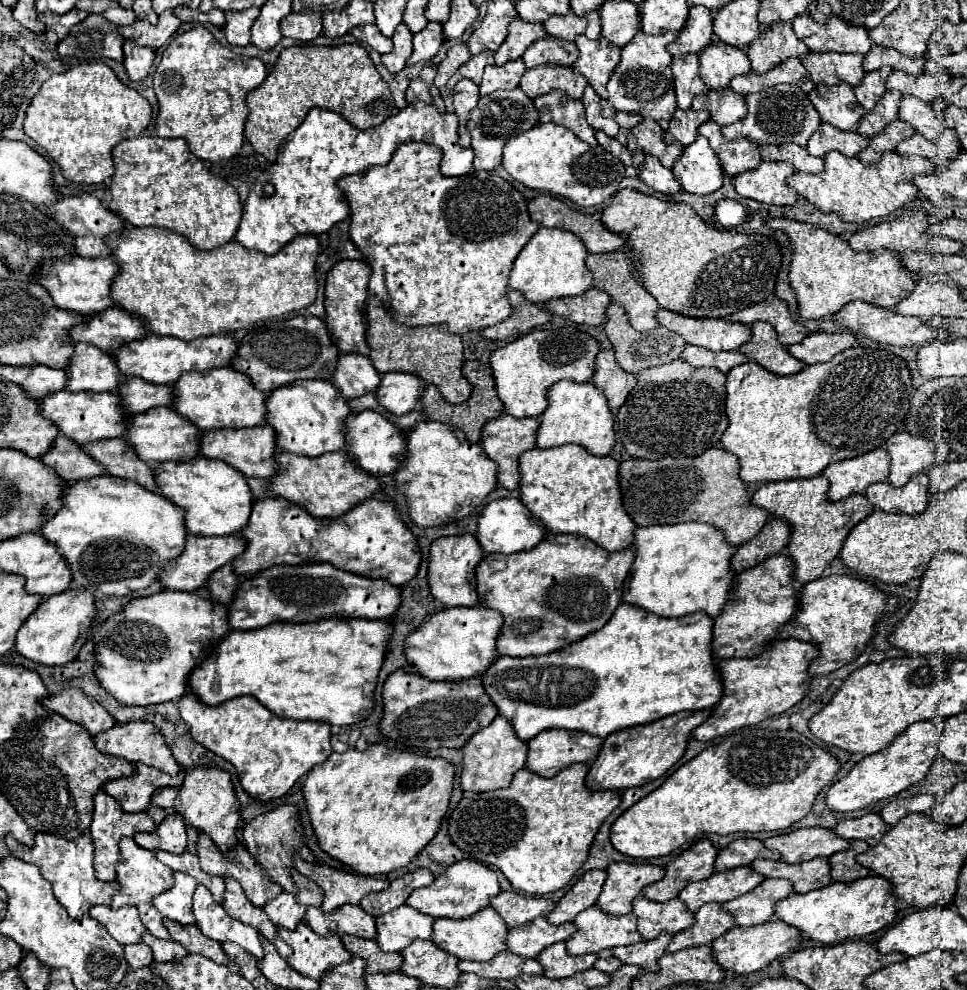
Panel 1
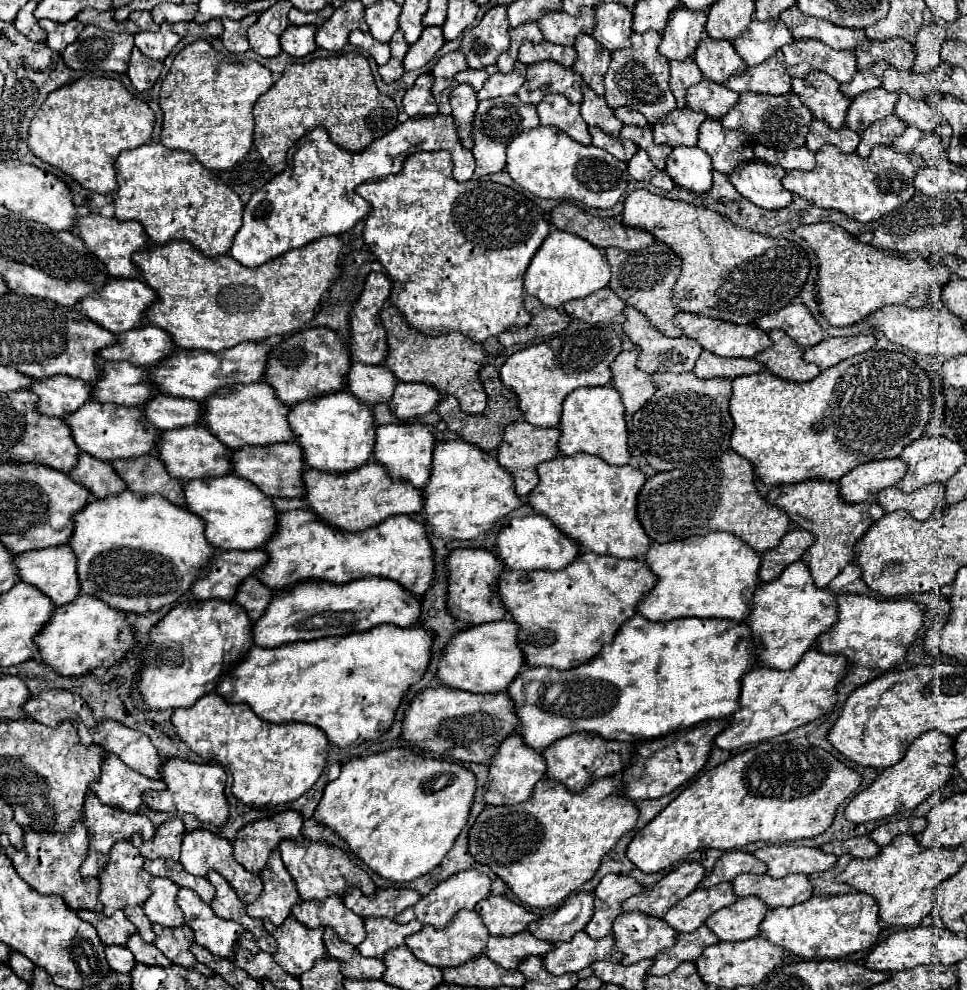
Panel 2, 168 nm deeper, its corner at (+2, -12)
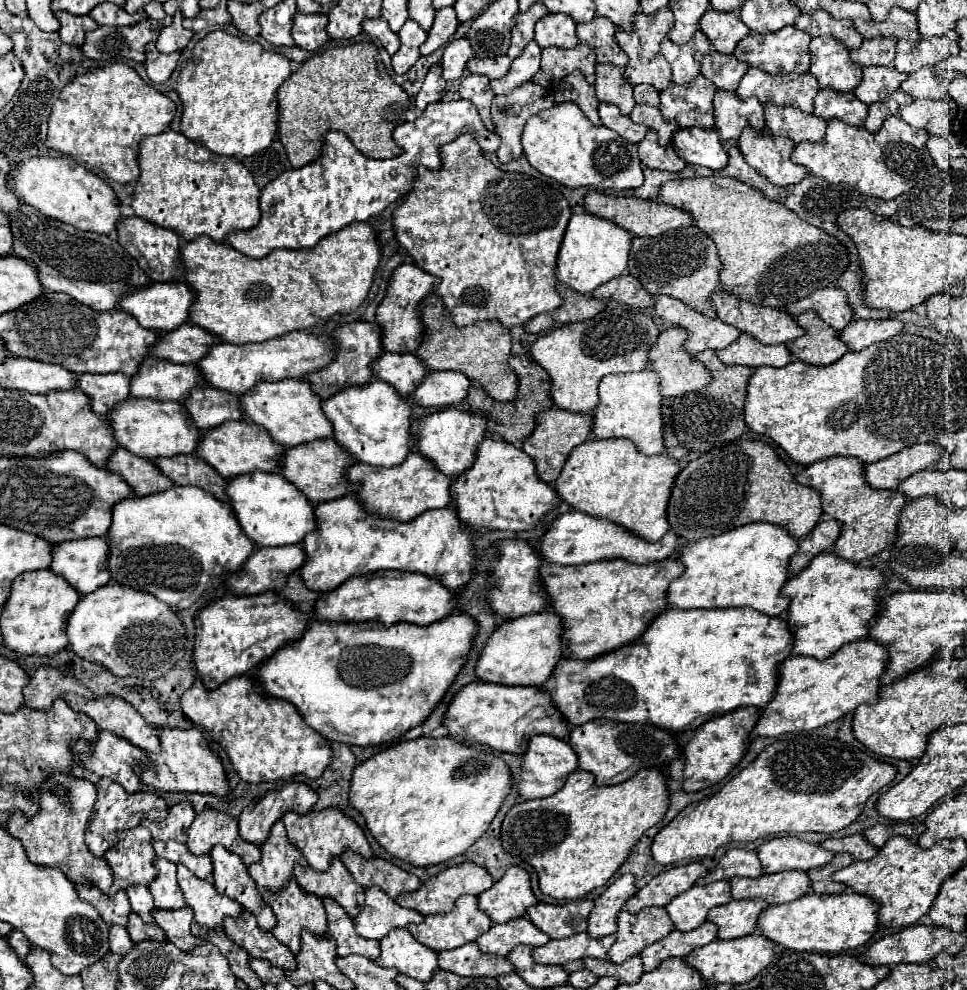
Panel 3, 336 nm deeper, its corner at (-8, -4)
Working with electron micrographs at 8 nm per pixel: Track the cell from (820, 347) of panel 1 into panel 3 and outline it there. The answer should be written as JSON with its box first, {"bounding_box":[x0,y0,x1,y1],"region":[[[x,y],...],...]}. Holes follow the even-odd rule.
{"bounding_box":[839,320,903,352],"region":[[[853,320],[841,332],[839,338],[847,344],[849,350],[857,352],[875,342],[887,340],[903,330],[901,320]]]}

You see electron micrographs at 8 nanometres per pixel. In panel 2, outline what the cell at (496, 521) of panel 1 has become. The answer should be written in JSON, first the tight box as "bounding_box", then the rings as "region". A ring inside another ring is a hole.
{"bounding_box":[497,514,581,570],"region":[[[533,514],[533,516],[523,516],[523,518],[513,518],[497,536],[497,554],[505,562],[507,568],[511,570],[563,570],[577,558],[581,552],[579,544],[571,540],[569,536],[561,534],[559,528],[545,516]]]}

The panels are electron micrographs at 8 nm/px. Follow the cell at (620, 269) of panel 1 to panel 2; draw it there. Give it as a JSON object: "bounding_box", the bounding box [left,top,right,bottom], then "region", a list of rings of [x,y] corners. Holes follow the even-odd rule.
{"bounding_box":[607,242,681,338],"region":[[[655,242],[649,248],[631,250],[631,252],[609,248],[607,250],[607,260],[611,264],[609,288],[619,298],[623,298],[629,306],[635,306],[637,310],[647,314],[651,324],[661,334],[675,336],[675,338],[681,336],[681,326],[677,326],[673,322],[673,316],[679,310],[677,310],[675,302],[671,302],[671,292],[673,292],[673,286],[677,282],[677,274],[681,270],[681,258],[677,258],[677,254],[673,254],[673,250],[669,250],[669,246],[665,246],[663,242]]]}

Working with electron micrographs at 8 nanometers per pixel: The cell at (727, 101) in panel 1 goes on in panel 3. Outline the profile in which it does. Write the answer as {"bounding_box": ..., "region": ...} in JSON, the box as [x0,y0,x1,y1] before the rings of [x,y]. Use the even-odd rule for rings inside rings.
{"bounding_box":[701,52,749,92],"region":[[[711,52],[707,58],[701,58],[701,76],[711,80],[717,90],[735,92],[747,70],[749,66],[737,62],[735,56],[723,58],[721,54]]]}

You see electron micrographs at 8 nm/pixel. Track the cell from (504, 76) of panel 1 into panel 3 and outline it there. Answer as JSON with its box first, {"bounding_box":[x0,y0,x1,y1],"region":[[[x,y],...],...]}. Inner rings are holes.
{"bounding_box":[491,40,541,94],"region":[[[531,40],[523,50],[523,54],[511,62],[509,72],[499,80],[491,80],[491,90],[495,94],[507,94],[521,82],[531,80],[533,74],[539,70],[539,60],[541,60],[541,48]]]}

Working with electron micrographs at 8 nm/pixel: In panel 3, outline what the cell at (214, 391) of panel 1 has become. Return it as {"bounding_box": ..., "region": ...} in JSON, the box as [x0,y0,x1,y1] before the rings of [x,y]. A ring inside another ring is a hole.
{"bounding_box":[239,380,333,446],"region":[[[279,380],[279,382],[259,382],[251,392],[239,396],[239,406],[243,420],[261,426],[269,436],[281,446],[299,446],[317,438],[329,438],[333,434],[331,424],[327,424],[319,396],[309,390],[305,380]]]}

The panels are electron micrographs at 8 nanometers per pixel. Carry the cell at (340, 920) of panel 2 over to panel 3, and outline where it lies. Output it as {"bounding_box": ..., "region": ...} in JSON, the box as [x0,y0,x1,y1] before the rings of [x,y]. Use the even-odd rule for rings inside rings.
{"bounding_box":[295,858,365,918],"region":[[[337,858],[331,862],[331,870],[323,874],[315,874],[311,868],[295,870],[295,878],[305,894],[313,894],[319,898],[333,898],[351,918],[357,918],[365,906],[365,896],[361,886],[351,878],[349,870]]]}

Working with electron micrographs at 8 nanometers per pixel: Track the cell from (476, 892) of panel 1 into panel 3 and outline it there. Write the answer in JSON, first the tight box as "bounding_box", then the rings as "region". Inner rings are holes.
{"bounding_box":[397,862,493,916],"region":[[[463,862],[463,864],[457,864],[457,866],[449,866],[447,870],[443,870],[441,874],[437,874],[429,882],[425,882],[413,894],[397,898],[397,904],[403,906],[403,908],[409,908],[409,910],[415,910],[415,912],[419,912],[423,916],[445,914],[445,912],[455,910],[455,900],[459,896],[463,896],[463,894],[479,896],[481,892],[489,890],[491,886],[493,886],[493,878],[491,878],[491,874],[487,874],[487,870],[483,866],[477,866],[477,864],[471,864],[471,862]]]}

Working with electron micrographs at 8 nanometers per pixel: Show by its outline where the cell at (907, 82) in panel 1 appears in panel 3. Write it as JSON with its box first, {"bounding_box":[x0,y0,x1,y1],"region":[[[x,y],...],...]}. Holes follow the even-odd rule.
{"bounding_box":[893,36,951,74],"region":[[[947,36],[921,40],[919,46],[911,46],[911,42],[899,40],[893,66],[899,72],[913,74],[923,66],[937,66],[941,60],[947,60],[949,56],[951,56],[951,44]]]}

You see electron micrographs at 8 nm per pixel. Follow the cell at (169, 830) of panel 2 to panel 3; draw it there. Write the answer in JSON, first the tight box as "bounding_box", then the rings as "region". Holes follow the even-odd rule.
{"bounding_box":[145,802,195,842],"region":[[[189,802],[175,804],[169,808],[169,814],[163,822],[145,822],[145,826],[151,830],[155,840],[167,842],[167,840],[177,840],[177,842],[187,842],[187,828],[195,820],[193,806]]]}

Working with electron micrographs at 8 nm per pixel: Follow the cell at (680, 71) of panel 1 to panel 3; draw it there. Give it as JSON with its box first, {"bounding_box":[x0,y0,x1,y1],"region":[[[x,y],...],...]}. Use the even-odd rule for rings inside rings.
{"bounding_box":[661,32,711,86],"region":[[[697,32],[695,38],[683,46],[665,40],[661,52],[671,64],[673,82],[679,86],[687,86],[699,74],[699,60],[701,56],[711,52],[711,44],[707,42],[707,38],[703,38],[703,32]]]}

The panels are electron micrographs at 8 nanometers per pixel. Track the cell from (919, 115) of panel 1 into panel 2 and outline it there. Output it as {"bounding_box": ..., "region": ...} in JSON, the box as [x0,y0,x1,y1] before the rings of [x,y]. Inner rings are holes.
{"bounding_box":[895,92,939,134],"region":[[[899,92],[899,98],[897,98],[897,106],[895,106],[895,114],[905,120],[907,124],[923,130],[925,134],[927,132],[933,132],[937,122],[939,122],[939,116],[937,116],[937,110],[927,102],[927,100],[921,100],[921,98],[911,98],[909,94],[905,92]]]}

